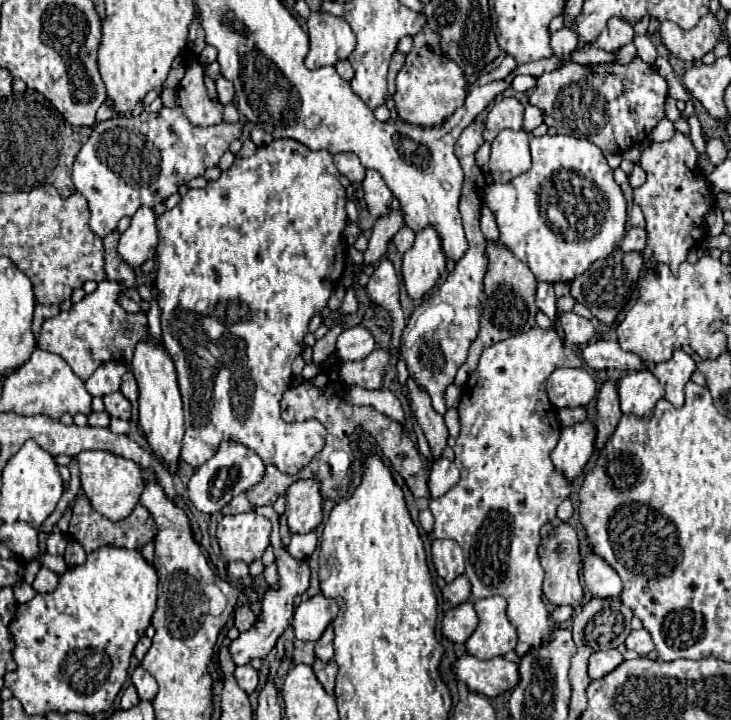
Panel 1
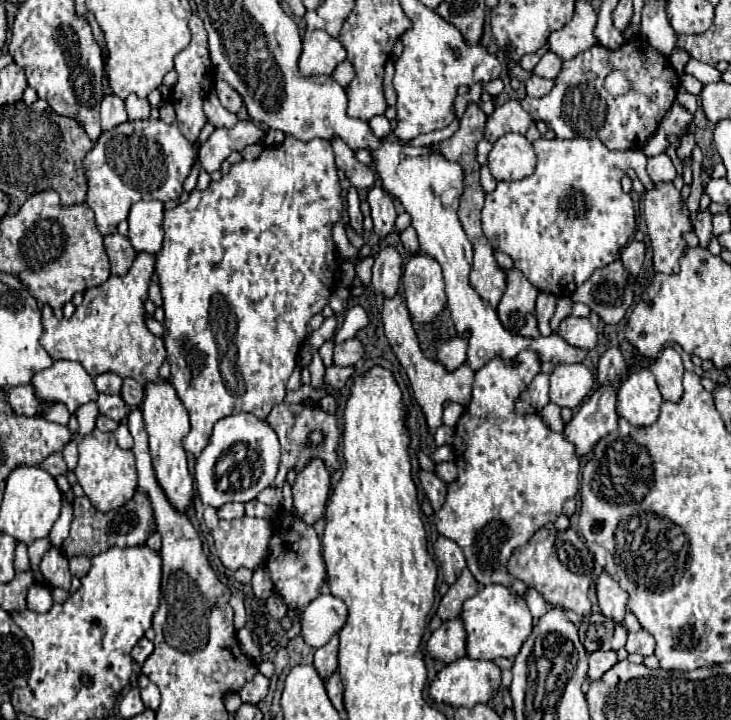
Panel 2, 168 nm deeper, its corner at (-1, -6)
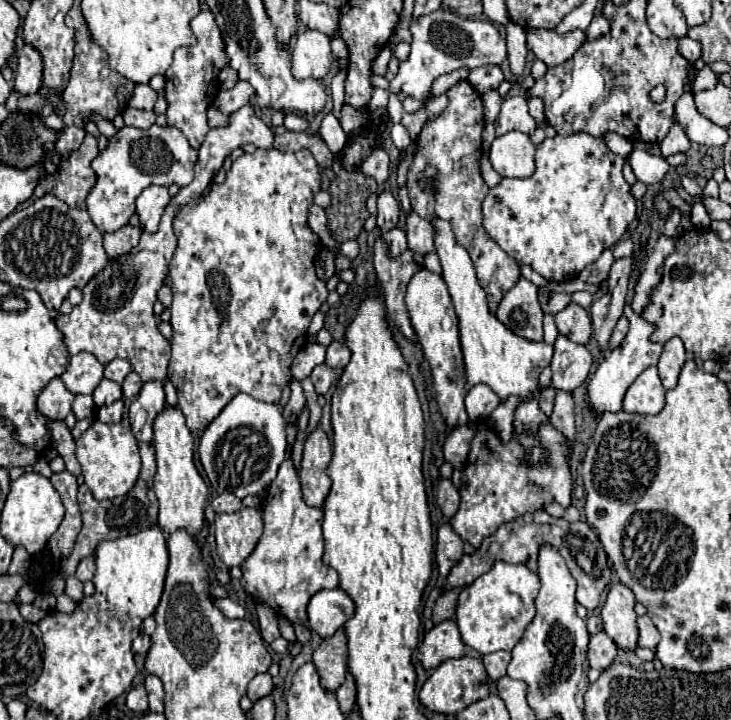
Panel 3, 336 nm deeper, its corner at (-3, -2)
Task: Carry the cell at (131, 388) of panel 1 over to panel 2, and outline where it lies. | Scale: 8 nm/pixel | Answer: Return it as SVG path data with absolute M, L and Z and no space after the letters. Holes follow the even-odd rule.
M124 378L124 386L122 386L120 396L124 398L124 402L130 408L138 408L142 402L142 396L144 396L144 386L138 384L134 378Z

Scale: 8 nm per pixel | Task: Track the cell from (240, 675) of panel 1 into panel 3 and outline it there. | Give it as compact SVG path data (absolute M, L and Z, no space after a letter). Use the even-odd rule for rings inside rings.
M268 672L266 674L256 674L248 684L248 698L252 702L256 702L256 700L268 696L272 692L272 688L274 688L274 684L272 684L272 676Z

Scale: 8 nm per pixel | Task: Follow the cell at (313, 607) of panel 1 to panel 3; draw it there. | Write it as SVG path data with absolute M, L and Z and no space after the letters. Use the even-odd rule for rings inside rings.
M342 588L320 590L312 596L308 604L310 630L318 632L322 638L330 638L338 628L352 618L356 606L352 598Z

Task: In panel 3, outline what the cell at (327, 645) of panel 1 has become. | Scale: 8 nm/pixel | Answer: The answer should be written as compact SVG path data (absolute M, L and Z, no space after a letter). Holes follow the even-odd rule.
M340 628L332 638L326 638L314 650L314 664L320 672L322 686L328 692L334 692L344 682L348 664L348 638L344 628Z

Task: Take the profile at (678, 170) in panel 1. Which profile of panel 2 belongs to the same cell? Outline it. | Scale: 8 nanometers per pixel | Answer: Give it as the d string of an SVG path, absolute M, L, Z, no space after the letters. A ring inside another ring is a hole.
M658 182L652 190L644 194L644 218L648 226L650 244L654 248L654 270L664 274L676 274L678 262L686 252L688 244L684 240L684 232L692 230L692 218L688 210L688 202L682 200L680 190L672 182Z

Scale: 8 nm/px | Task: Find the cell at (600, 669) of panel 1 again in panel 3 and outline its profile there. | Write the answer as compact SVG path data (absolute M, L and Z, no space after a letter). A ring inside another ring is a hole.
M600 632L600 634L594 634L590 636L590 644L588 644L588 662L592 668L596 670L606 670L614 656L616 656L618 648L616 644L612 642L612 638L606 634L606 632Z

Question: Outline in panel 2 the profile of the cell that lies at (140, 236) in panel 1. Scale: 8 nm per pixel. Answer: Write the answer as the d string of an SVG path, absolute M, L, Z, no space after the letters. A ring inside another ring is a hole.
M158 200L150 202L136 202L130 210L128 224L128 240L130 246L134 246L134 252L146 252L146 254L158 254L162 248L162 216L164 216L164 204Z

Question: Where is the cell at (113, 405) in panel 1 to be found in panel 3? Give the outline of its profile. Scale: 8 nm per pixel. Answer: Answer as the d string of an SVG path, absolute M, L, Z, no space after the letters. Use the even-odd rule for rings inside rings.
M104 378L104 380L96 386L92 398L94 398L94 404L96 404L96 406L112 404L114 400L120 400L120 398L122 398L122 388L120 388L120 384Z

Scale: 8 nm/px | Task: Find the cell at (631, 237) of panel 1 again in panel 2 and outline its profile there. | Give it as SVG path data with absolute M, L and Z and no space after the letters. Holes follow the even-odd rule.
M632 240L620 254L620 260L622 264L626 266L626 270L630 272L632 278L638 276L638 272L642 270L642 264L644 264L644 242L638 242L638 240Z

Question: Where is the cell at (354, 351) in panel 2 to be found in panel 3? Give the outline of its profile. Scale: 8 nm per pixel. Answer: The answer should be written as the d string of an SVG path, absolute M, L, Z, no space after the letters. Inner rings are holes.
M332 342L326 348L326 366L330 366L332 370L340 372L348 362L350 362L350 350L342 342Z

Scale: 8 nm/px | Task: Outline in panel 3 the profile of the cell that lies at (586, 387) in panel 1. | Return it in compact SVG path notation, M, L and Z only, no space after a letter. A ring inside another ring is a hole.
M558 336L554 342L554 356L550 362L552 368L552 388L562 388L572 392L578 388L590 372L592 356L584 344L570 342L564 336Z

